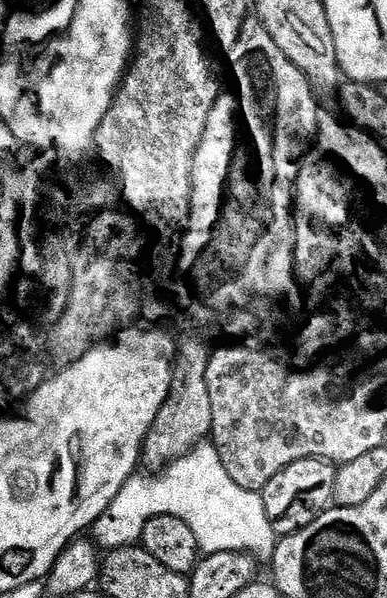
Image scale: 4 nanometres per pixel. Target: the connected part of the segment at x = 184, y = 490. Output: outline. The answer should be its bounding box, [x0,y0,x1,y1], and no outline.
[91,444,279,558]

